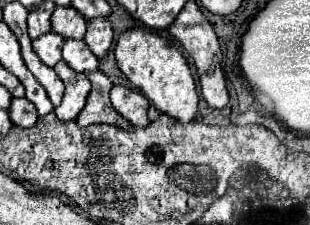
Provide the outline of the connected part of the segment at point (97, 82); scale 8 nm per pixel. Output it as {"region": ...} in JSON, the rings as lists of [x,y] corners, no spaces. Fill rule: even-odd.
{"region":[[[92,71],[86,77],[92,83],[92,91],[88,95],[88,103],[84,111],[80,111],[76,119],[78,127],[88,127],[92,123],[108,123],[108,125],[118,125],[122,129],[132,129],[132,123],[120,117],[110,103],[110,97],[108,97],[112,89],[110,79],[102,71]]]}

